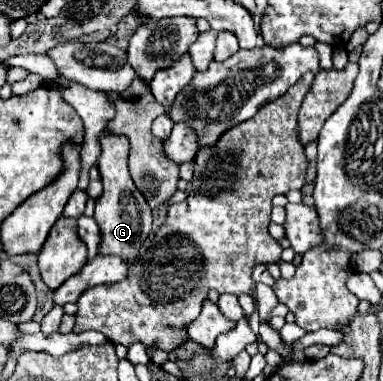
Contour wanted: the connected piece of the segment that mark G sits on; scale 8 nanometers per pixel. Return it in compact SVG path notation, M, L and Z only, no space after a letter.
M104 134L100 138L102 154L98 158L98 170L102 176L104 192L96 200L94 220L100 226L100 244L98 252L104 256L120 256L126 262L132 262L140 256L144 242L150 236L152 228L152 208L148 206L146 198L134 186L128 174L128 138L126 136L112 136Z

